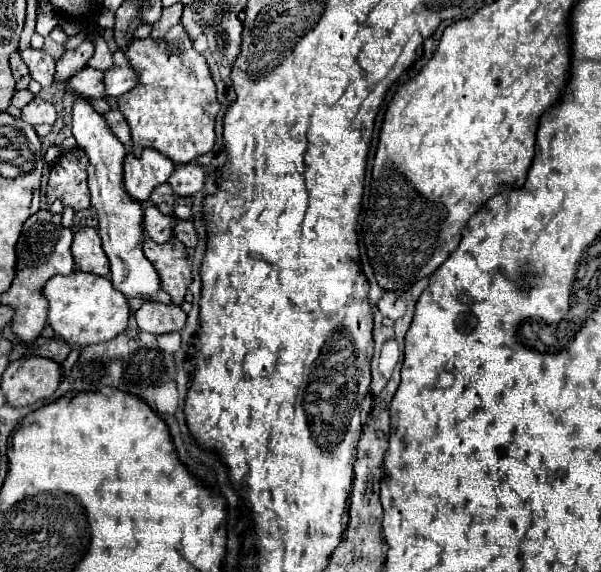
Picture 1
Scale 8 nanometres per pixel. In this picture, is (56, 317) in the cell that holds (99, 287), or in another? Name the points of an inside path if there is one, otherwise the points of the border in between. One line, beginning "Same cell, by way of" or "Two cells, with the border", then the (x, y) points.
Same cell, by way of (64, 313)

